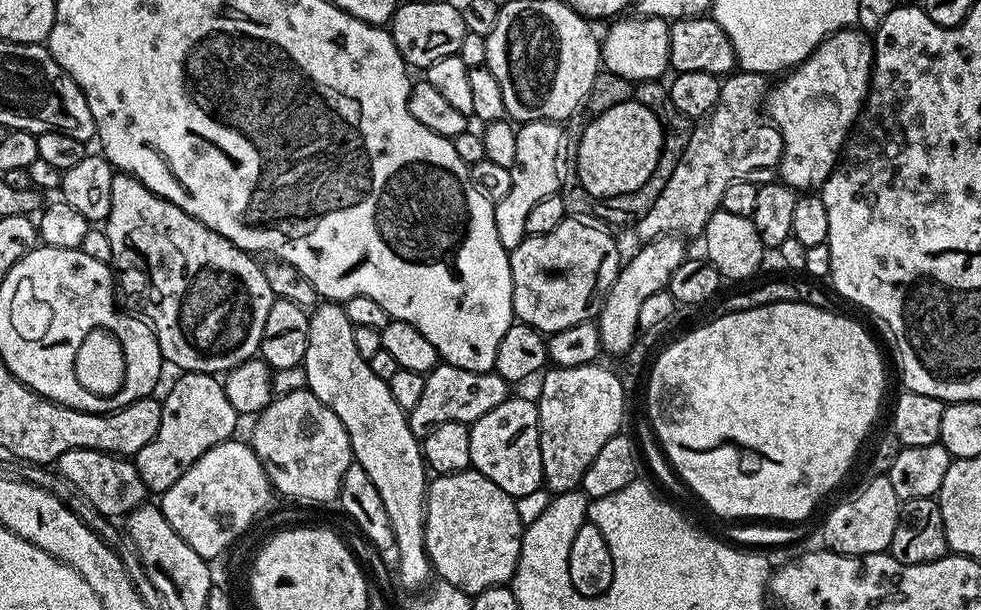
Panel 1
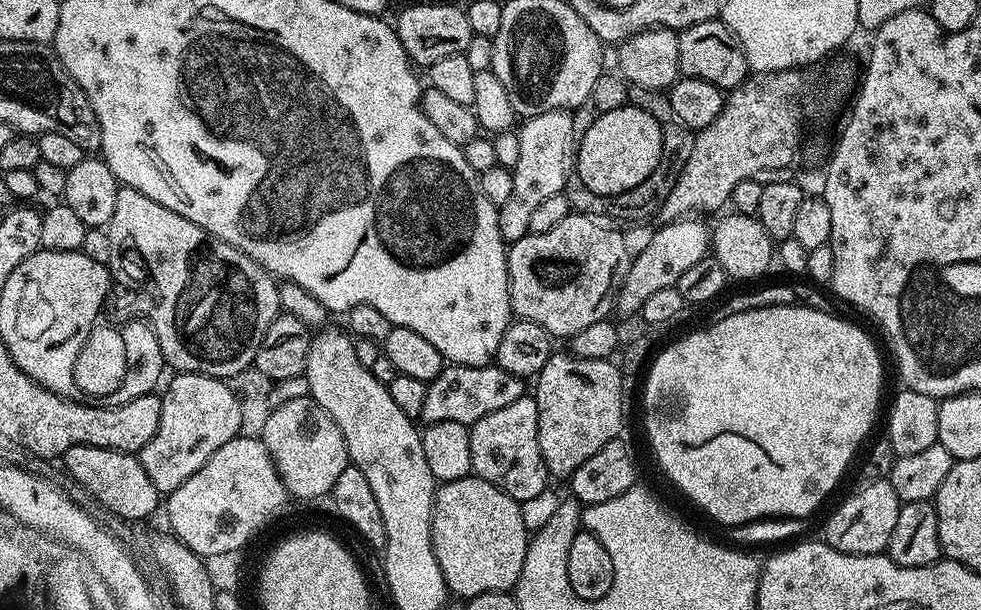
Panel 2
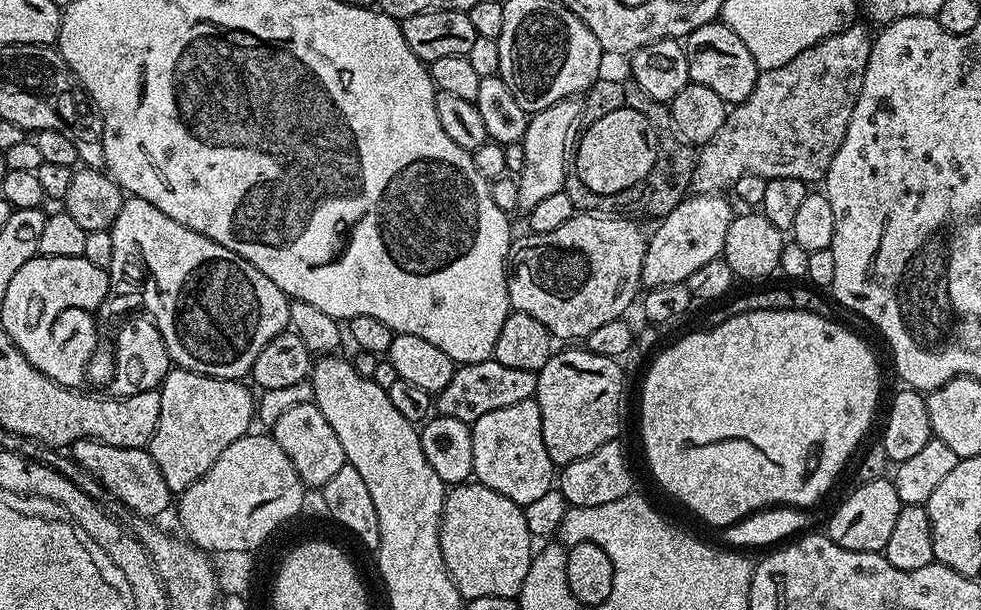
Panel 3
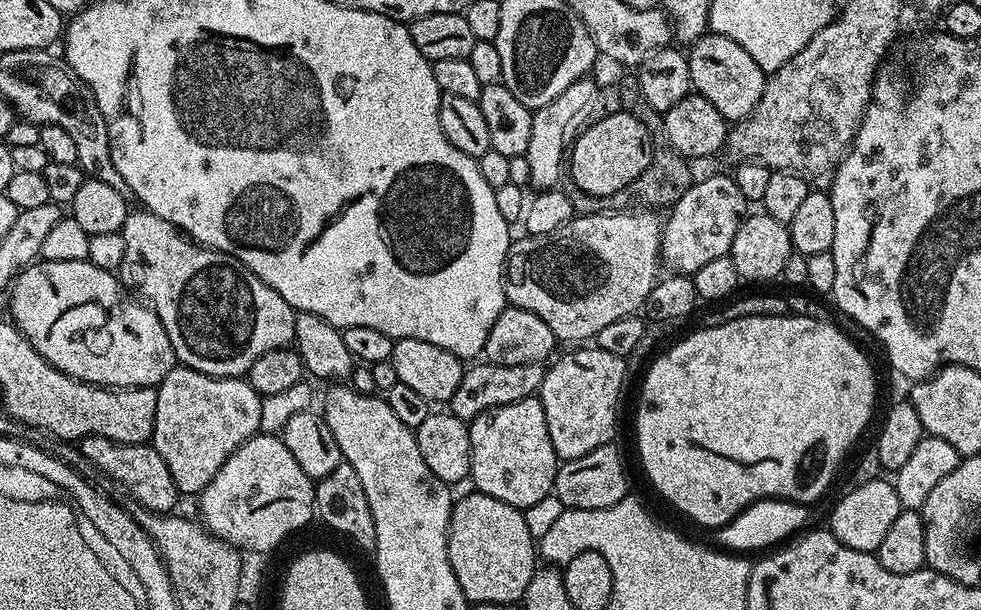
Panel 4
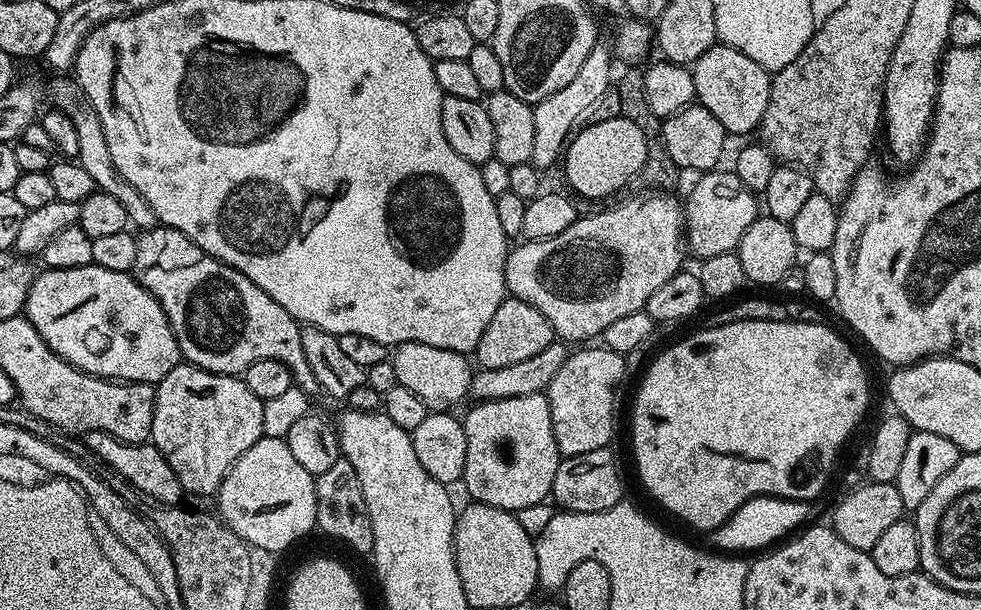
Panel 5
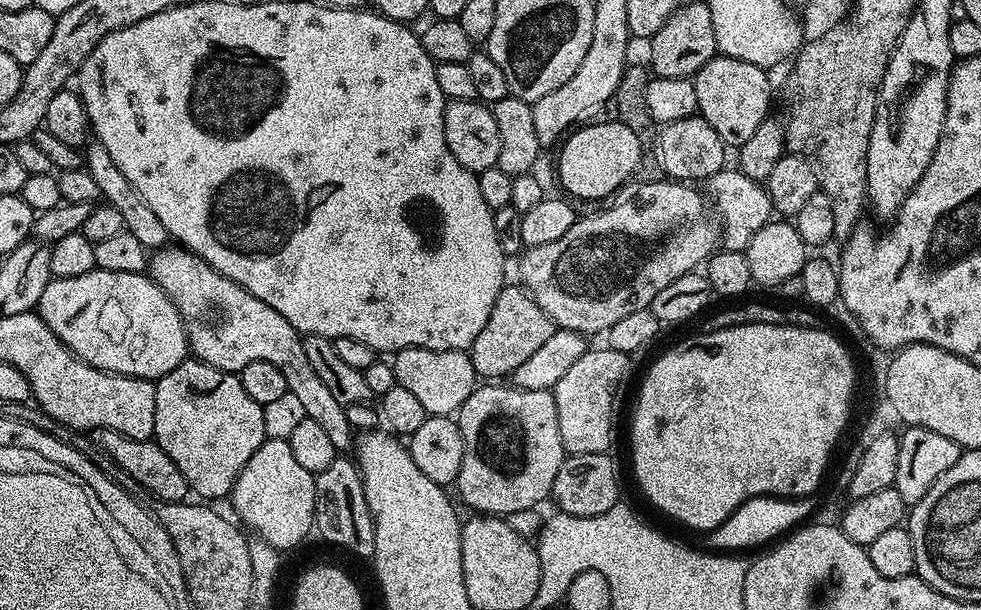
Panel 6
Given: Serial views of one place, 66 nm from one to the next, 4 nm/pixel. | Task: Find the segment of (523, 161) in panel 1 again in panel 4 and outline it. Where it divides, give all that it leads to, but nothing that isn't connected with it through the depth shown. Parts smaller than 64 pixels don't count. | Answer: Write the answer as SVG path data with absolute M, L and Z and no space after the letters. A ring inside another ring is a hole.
M585 78L578 82L570 82L554 102L535 109L532 113L532 125L530 126L530 146L526 146L524 157L530 162L531 187L536 190L555 188L561 183L560 175L566 172L566 153L570 148L570 136L568 140L568 128L576 123L581 123L584 110L590 102L594 102L598 84L592 78Z

